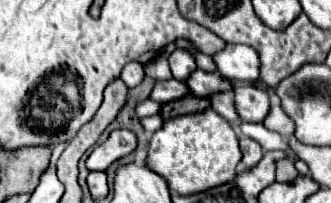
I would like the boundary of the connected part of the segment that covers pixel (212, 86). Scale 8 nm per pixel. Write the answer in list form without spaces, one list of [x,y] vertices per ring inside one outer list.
[[[202,69],[194,71],[194,75],[190,75],[190,79],[186,79],[184,83],[190,87],[190,95],[194,97],[210,97],[212,93],[232,89],[220,73],[206,73]]]

